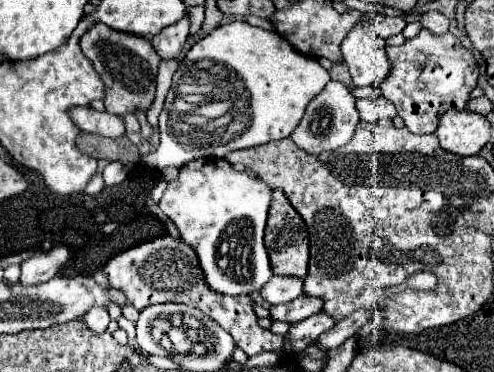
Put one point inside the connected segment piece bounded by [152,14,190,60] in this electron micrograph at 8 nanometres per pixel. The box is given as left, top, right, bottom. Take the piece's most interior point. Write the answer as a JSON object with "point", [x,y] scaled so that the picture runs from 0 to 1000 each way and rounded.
{"point":[342,116]}

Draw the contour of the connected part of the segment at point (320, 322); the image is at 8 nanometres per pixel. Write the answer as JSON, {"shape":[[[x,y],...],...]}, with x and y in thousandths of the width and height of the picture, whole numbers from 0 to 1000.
{"shape":[[[636,844],[607,871],[591,871],[579,898],[579,941],[583,946],[611,946],[632,914],[672,882],[684,860],[668,855],[668,844]]]}

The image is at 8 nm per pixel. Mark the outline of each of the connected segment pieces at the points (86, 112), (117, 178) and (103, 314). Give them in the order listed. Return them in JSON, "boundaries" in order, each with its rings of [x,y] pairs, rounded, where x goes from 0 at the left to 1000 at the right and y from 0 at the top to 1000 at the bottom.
{"boundaries":[[[[150,285],[142,296],[142,317],[150,317],[154,339],[170,355],[190,355],[219,371],[239,371],[251,360],[251,328],[243,312],[198,301],[178,285]]],[[[223,435],[211,452],[206,473],[211,473],[215,500],[235,500],[235,495],[247,495],[255,484],[255,452],[243,435]]],[[[186,823],[174,844],[170,844],[170,866],[174,876],[190,892],[190,898],[202,898],[219,882],[223,871],[223,849],[219,849],[219,833],[211,823]]]]}

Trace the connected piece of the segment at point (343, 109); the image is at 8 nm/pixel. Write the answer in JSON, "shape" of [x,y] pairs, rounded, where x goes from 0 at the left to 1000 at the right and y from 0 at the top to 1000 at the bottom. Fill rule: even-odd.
{"shape":[[[668,215],[660,226],[660,237],[652,242],[652,253],[644,253],[628,274],[628,285],[619,285],[615,317],[599,339],[591,376],[603,398],[611,398],[623,414],[648,414],[648,409],[660,409],[660,403],[680,403],[680,398],[696,392],[700,382],[709,382],[725,328],[729,328],[729,312],[725,312],[725,296],[721,296],[721,263],[713,258],[709,237],[692,220]]]}

